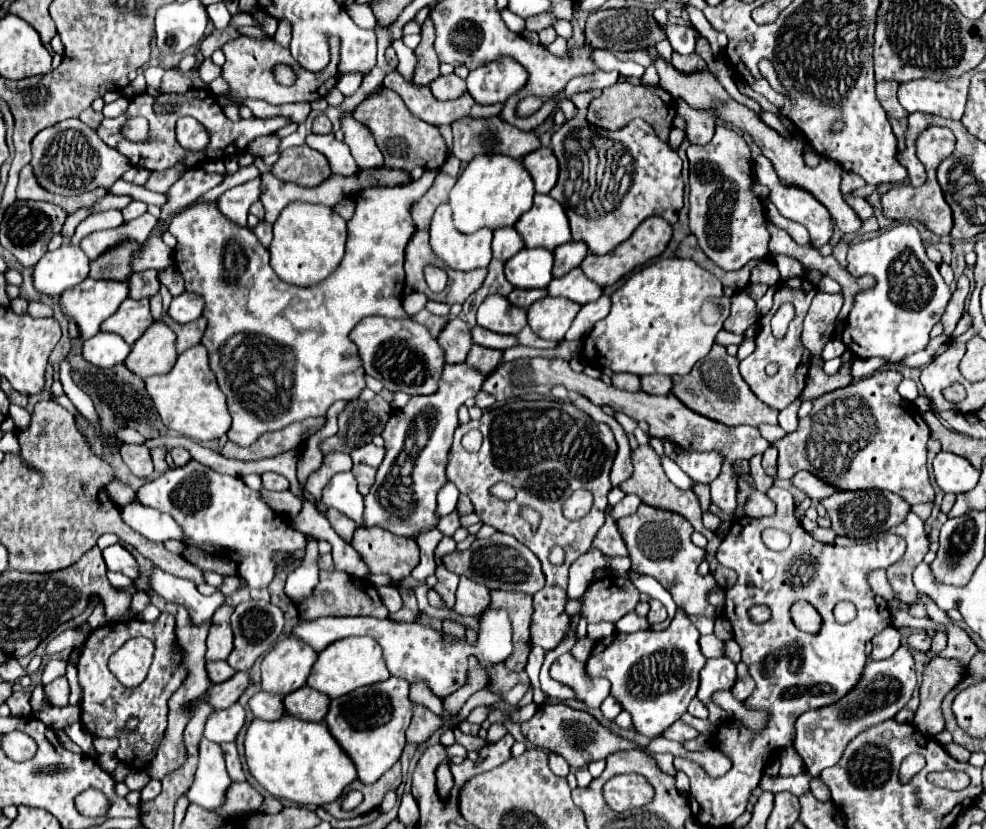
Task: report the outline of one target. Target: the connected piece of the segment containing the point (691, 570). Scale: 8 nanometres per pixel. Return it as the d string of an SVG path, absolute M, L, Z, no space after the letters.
M640 505L634 515L618 519L624 543L630 551L632 571L638 575L654 577L674 599L674 603L684 609L688 615L704 615L714 619L714 607L708 603L708 593L718 589L718 583L712 575L698 575L698 565L704 559L704 549L692 543L692 527L686 519L670 511L658 511L650 505Z

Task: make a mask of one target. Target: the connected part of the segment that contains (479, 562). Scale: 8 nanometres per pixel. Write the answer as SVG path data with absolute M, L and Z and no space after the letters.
M494 533L488 539L478 539L466 551L452 551L444 555L442 565L448 571L474 579L490 589L522 591L534 595L538 591L538 585L544 585L544 573L540 569L538 557L526 545L516 541L512 535L504 535L504 533Z

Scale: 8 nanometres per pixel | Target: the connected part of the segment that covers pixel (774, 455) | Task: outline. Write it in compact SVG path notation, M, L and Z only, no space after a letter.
M768 447L762 455L762 467L764 467L766 475L772 479L776 479L776 459L778 459L778 451L774 447Z

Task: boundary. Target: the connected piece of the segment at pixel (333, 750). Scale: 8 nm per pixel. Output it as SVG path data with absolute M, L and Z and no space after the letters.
M284 713L276 721L254 719L246 731L246 763L256 781L274 797L298 805L322 807L340 797L340 793L358 779L352 759L332 739L324 721L300 721Z

